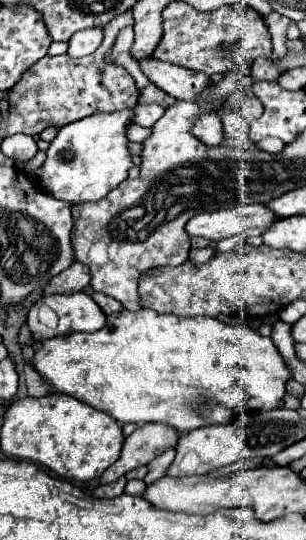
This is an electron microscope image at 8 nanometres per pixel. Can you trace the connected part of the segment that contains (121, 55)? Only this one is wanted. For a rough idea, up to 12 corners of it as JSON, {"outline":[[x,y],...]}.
{"outline":[[124,27],[112,47],[110,59],[124,65],[136,79],[138,91],[150,81],[130,57],[132,27]]}

